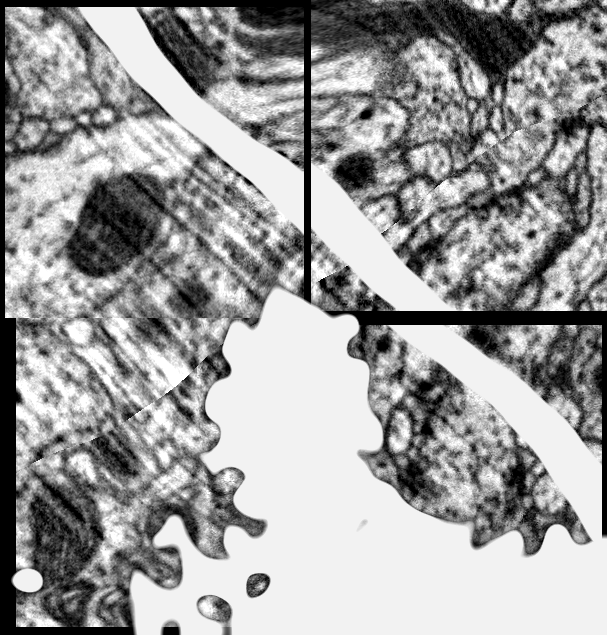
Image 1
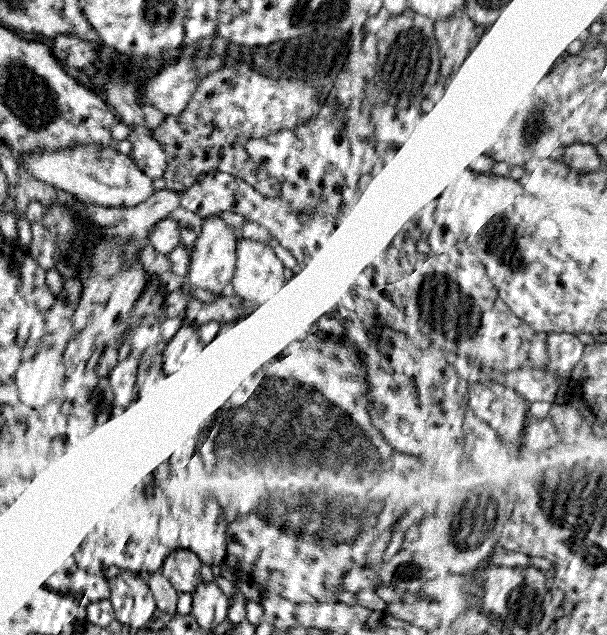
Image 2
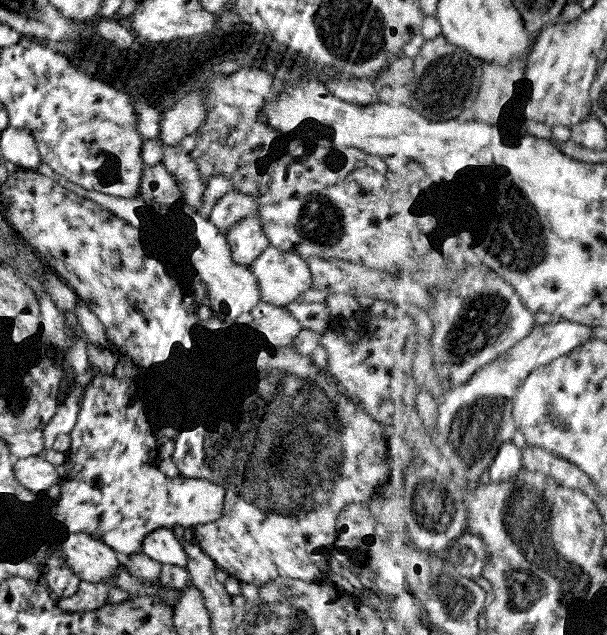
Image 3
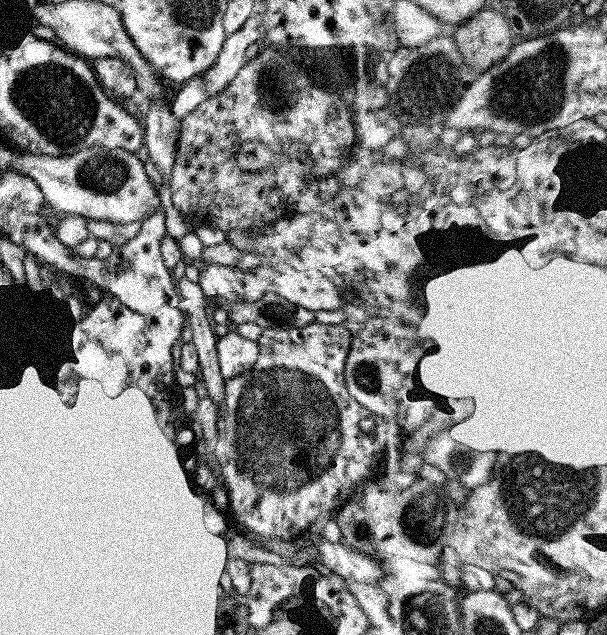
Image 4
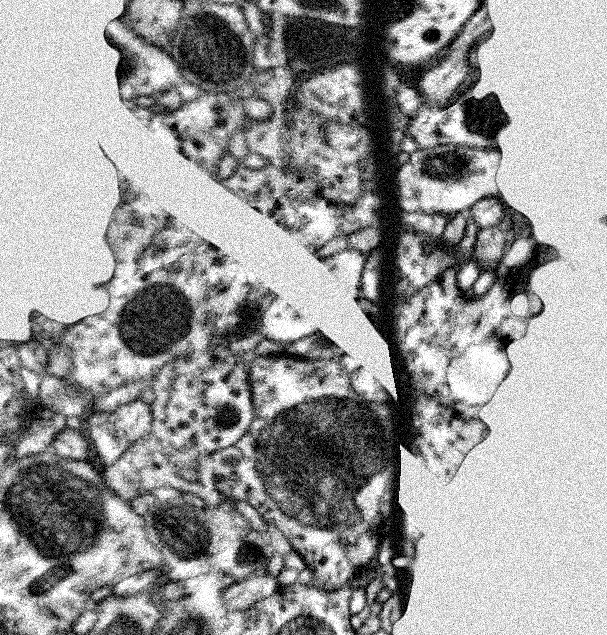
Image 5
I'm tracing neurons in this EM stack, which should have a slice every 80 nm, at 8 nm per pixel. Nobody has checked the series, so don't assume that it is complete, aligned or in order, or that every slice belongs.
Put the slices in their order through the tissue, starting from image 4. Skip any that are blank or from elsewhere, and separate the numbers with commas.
4, 5, 2, 1, 3

